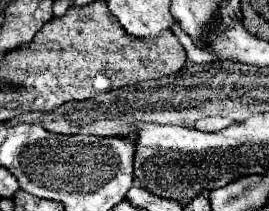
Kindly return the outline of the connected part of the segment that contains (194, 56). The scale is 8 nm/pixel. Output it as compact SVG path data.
M175 23L174 25L172 25L170 29L174 33L174 35L176 35L176 37L178 38L178 40L184 47L189 61L198 63L198 64L210 63L214 61L221 62L221 63L225 62L225 60L221 58L216 58L208 51L195 45L193 41L191 40L191 38L182 31L178 23Z

